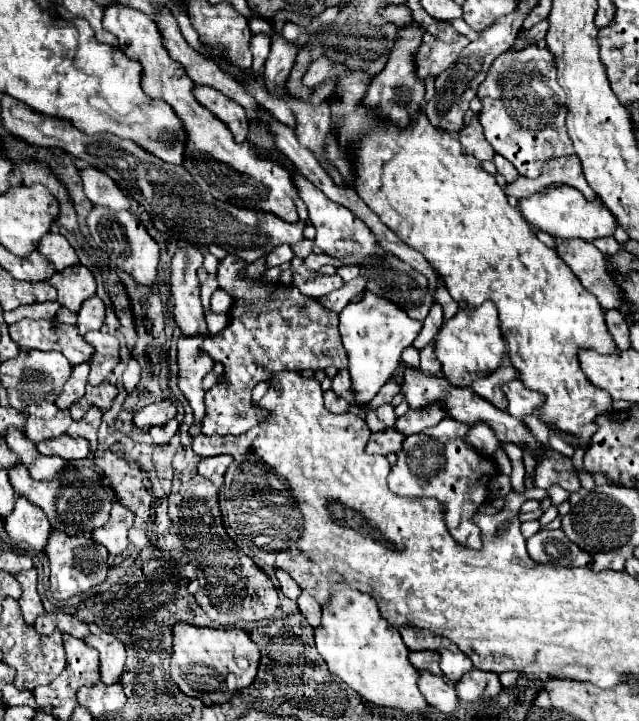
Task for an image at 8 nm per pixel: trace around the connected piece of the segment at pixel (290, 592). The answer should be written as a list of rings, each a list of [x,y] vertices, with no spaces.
[[[276,570],[276,576],[278,576],[280,590],[284,592],[284,596],[288,596],[290,600],[298,600],[298,596],[300,596],[300,588],[298,588],[298,584],[296,584],[286,572],[282,572],[282,570]]]

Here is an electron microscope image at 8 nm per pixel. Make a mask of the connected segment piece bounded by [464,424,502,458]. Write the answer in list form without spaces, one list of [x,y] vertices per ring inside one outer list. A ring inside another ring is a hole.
[[[478,424],[474,428],[470,428],[470,432],[464,436],[468,444],[472,444],[478,452],[484,452],[488,458],[502,448],[502,442],[494,436],[494,432],[486,426],[486,424]]]

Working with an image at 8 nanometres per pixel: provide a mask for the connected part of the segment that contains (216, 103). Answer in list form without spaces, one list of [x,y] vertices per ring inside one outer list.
[[[196,86],[194,96],[202,106],[206,106],[216,118],[220,118],[230,128],[236,142],[244,142],[248,138],[250,120],[246,118],[246,110],[242,110],[242,106],[238,106],[234,100],[226,98],[210,86]]]

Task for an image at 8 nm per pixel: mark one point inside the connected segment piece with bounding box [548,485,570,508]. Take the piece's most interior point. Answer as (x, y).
(558, 495)

